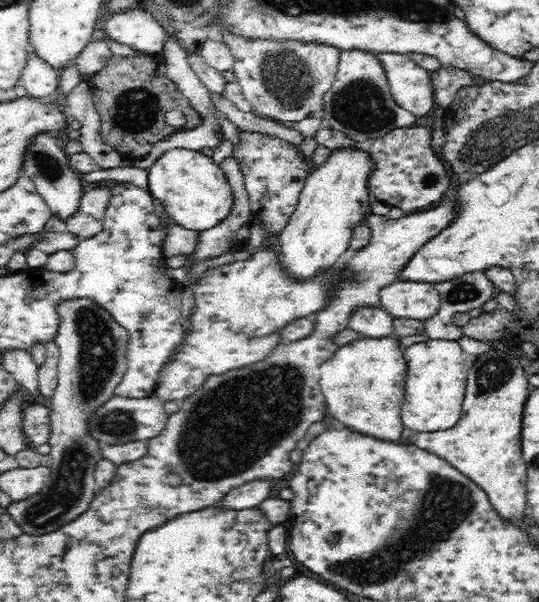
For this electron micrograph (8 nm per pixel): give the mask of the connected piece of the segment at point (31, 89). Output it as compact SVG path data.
M32 54L21 71L18 86L28 90L27 97L38 99L56 93L59 87L59 70L52 68L40 56Z

